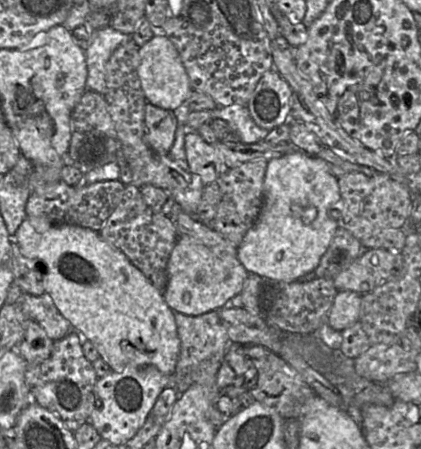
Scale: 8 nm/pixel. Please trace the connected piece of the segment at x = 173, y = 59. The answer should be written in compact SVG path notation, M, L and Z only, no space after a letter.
M154 35L139 48L138 76L148 103L174 111L190 95L190 80L180 55L165 35Z

